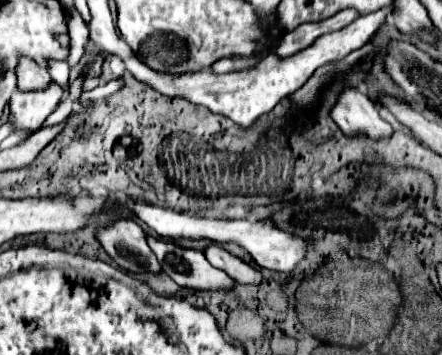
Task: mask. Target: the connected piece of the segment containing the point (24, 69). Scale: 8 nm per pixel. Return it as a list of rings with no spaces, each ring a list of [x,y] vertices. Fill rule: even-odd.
[[[28,57],[20,59],[20,63],[16,65],[16,75],[18,75],[16,85],[20,91],[38,91],[52,81],[48,71],[38,67],[34,59],[28,59]]]

